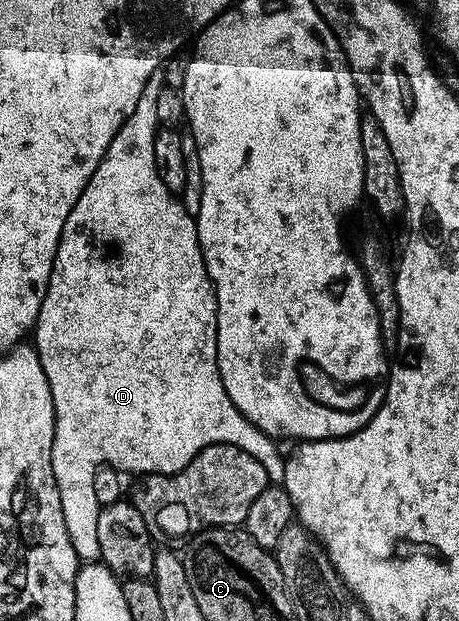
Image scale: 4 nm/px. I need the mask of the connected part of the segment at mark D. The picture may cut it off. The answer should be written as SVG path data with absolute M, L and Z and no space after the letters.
M158 72L151 76L151 80L147 80L147 88L143 88L143 96L139 96L135 112L131 112L119 132L115 132L103 160L99 160L99 168L95 168L87 188L83 188L75 208L71 208L71 216L67 216L67 224L63 224L63 232L59 236L59 248L55 252L43 308L39 308L35 327L37 355L43 364L43 372L47 376L55 408L55 440L51 448L51 464L55 472L55 484L59 488L59 500L63 504L63 520L67 520L71 544L82 563L101 561L99 512L102 506L99 500L95 500L95 472L103 466L111 466L126 475L177 474L187 468L187 464L191 464L191 460L195 460L195 456L199 456L203 448L215 444L231 444L235 448L243 448L243 452L251 452L251 456L255 456L255 460L263 464L270 483L281 484L285 481L287 458L284 453L281 455L281 450L277 447L280 445L255 424L251 424L251 420L247 420L247 416L243 416L243 412L239 412L239 408L231 404L231 396L227 396L227 388L223 388L217 363L217 297L203 260L197 235L197 220L187 212L180 197L171 193L167 184L159 180L159 172L155 172L155 136L159 129L156 101L160 90L167 86L163 75L164 73Z

